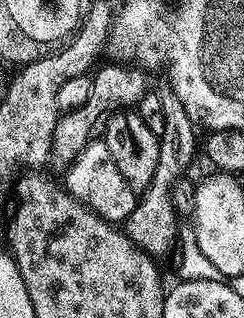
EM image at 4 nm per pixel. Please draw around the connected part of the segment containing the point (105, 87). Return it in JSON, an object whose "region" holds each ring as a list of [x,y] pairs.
{"region":[[[113,62],[110,66],[98,65],[91,74],[91,96],[87,96],[87,104],[83,108],[62,113],[55,124],[53,133],[53,154],[56,157],[71,160],[93,137],[93,129],[102,125],[103,119],[112,114],[114,110],[129,108],[141,101],[147,92],[145,74],[133,66],[120,66]]]}

